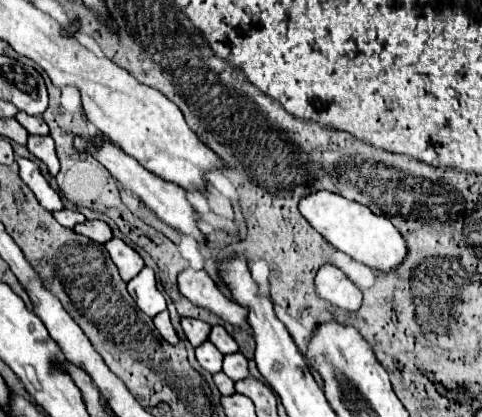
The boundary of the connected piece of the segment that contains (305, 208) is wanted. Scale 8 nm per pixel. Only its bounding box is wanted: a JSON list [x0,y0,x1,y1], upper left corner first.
[299,190,409,274]

